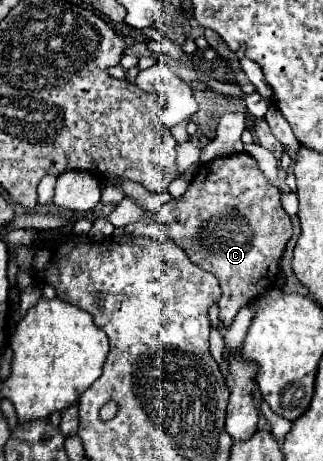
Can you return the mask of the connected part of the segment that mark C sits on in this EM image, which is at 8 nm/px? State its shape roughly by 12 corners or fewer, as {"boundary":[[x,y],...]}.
{"boundary":[[253,156],[211,160],[127,232],[221,284],[219,318],[277,282],[291,238]]}

